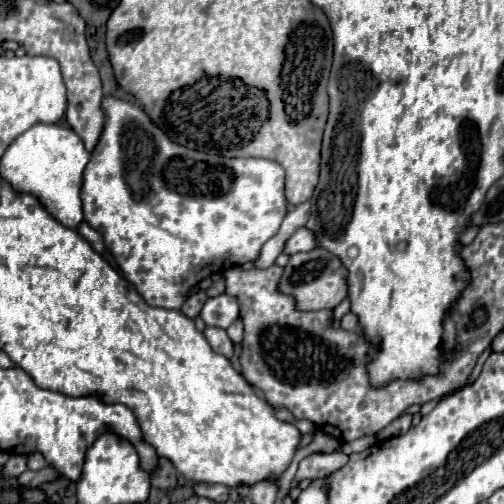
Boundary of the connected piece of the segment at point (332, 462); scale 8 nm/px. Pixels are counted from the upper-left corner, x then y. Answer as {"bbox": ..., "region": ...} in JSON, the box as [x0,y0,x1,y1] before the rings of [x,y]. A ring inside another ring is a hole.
{"bbox":[290,451,348,491],"region":[[[342,451],[308,455],[306,459],[300,461],[298,473],[296,473],[296,477],[292,479],[292,483],[290,483],[290,491],[296,489],[300,481],[304,481],[304,479],[312,479],[312,481],[314,481],[314,479],[328,477],[328,475],[332,475],[334,471],[338,471],[340,467],[344,467],[346,463],[348,463],[348,455],[342,453]]]}

